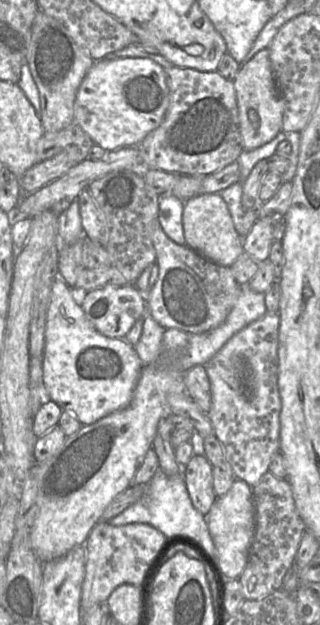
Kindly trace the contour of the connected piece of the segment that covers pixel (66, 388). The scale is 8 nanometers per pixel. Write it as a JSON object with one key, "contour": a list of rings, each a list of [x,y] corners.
{"contour":[[[56,277],[47,310],[43,351],[43,387],[46,398],[59,405],[63,411],[73,414],[82,425],[90,425],[129,405],[142,367],[143,363],[134,346],[125,338],[110,338],[99,333],[85,316],[79,294],[63,279]]]}

